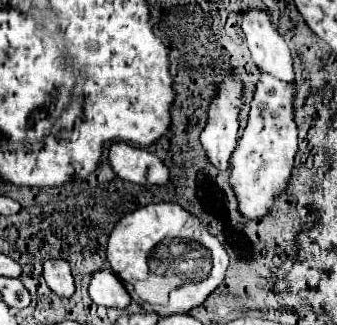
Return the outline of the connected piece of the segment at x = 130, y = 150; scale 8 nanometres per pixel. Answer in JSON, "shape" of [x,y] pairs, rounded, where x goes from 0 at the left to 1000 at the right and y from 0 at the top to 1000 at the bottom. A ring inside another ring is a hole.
{"shape":[[[377,437],[329,443],[323,511],[347,548],[395,566],[490,566],[501,554],[501,523],[466,474]]]}

